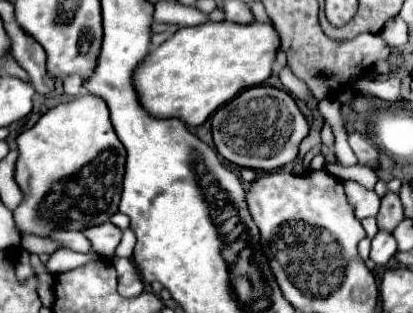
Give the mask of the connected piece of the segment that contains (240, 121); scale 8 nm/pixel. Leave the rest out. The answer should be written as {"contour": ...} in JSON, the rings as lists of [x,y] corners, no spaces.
{"contour":[[[269,85],[249,87],[241,91],[233,101],[223,105],[213,115],[213,141],[227,161],[257,171],[273,171],[293,163],[299,155],[299,145],[309,133],[309,123],[299,111],[295,99]]]}

